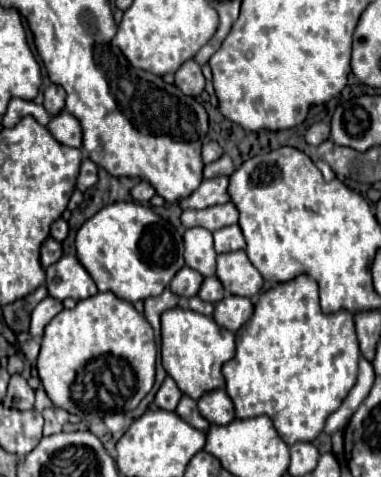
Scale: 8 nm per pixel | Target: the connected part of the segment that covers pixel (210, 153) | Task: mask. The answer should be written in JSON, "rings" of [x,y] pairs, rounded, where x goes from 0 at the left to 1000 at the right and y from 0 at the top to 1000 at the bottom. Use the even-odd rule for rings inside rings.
{"rings":[[[543,298],[543,302],[533,306],[533,319],[528,319],[533,344],[554,344],[554,340],[564,340],[580,323],[585,323],[585,314],[580,314],[580,306],[575,306],[570,298]]]}

